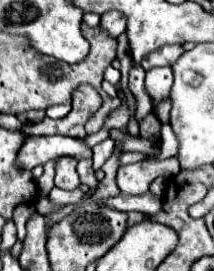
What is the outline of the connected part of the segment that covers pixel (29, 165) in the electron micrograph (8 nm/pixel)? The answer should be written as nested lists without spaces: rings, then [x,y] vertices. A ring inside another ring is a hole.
[[[30,136],[18,154],[18,166],[32,170],[58,156],[76,156],[78,160],[82,156],[90,158],[90,148],[68,136]]]

